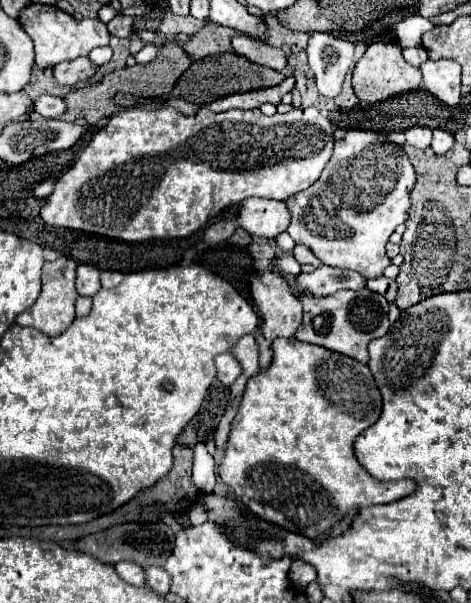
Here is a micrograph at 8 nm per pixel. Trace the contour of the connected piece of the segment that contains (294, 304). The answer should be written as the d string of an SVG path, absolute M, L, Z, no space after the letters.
M268 269L262 275L254 273L254 279L250 281L250 297L252 297L254 305L258 307L258 311L262 315L262 325L256 329L254 337L256 337L258 351L260 351L260 369L266 369L272 361L272 349L270 349L272 339L276 339L276 337L292 339L296 329L300 327L300 323L302 323L302 303L292 293L288 281L276 269Z

